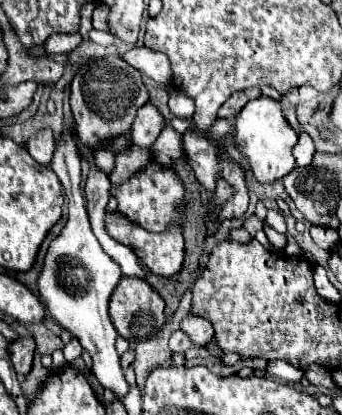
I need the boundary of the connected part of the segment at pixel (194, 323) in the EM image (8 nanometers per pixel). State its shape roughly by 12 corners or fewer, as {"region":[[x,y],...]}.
{"region":[[187,315],[181,329],[193,345],[203,347],[213,339],[211,323],[199,315]]}

